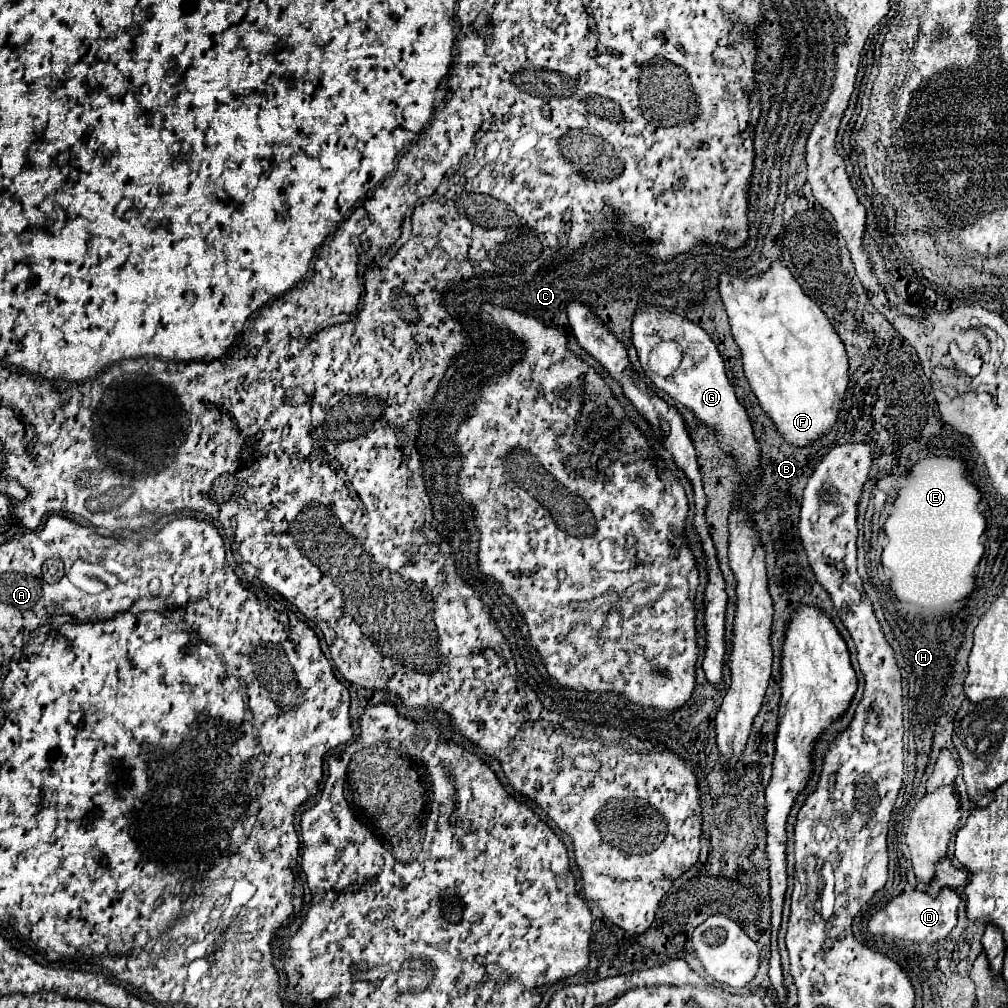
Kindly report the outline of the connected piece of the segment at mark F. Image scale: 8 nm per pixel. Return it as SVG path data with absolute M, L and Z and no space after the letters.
M778 261L754 279L720 275L718 291L742 353L744 375L764 413L788 445L802 449L820 441L834 427L848 389L846 349L828 317Z

